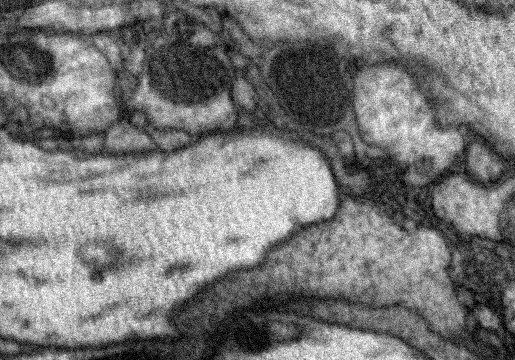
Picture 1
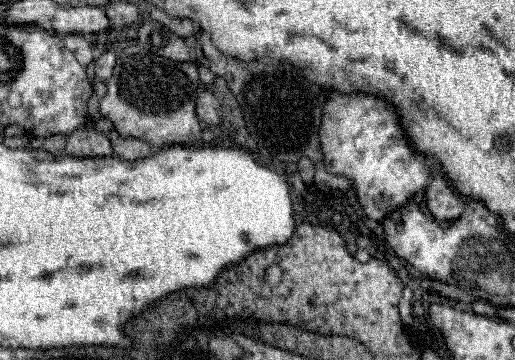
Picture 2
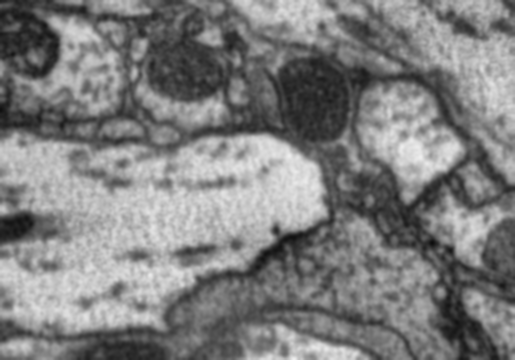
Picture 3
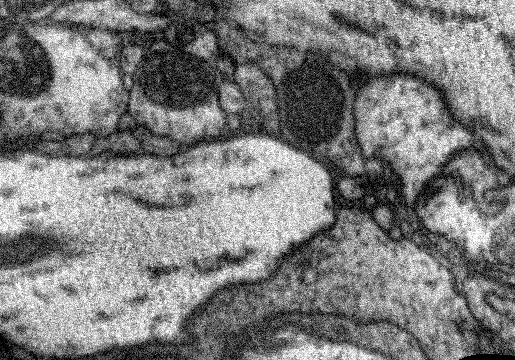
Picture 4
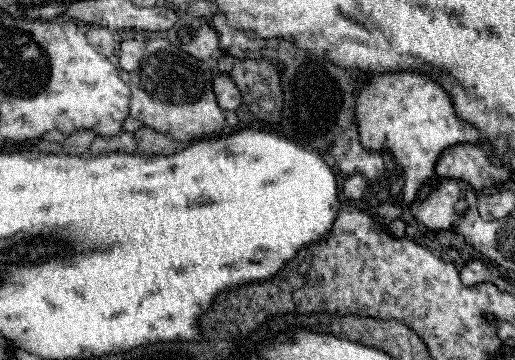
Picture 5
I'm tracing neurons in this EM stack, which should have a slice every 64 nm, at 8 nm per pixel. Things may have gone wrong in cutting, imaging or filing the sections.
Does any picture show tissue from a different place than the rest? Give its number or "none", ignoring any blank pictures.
none

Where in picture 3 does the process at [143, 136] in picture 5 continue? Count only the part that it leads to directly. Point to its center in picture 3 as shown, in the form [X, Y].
[165, 135]

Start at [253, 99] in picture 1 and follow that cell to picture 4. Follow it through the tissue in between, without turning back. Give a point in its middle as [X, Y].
[231, 99]

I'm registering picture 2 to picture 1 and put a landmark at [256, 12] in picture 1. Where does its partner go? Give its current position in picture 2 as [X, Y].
[231, 32]

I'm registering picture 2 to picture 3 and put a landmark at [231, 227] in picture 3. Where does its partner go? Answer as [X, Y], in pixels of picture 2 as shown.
[198, 239]

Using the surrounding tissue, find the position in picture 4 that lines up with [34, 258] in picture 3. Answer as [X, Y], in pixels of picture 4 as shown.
[39, 278]

